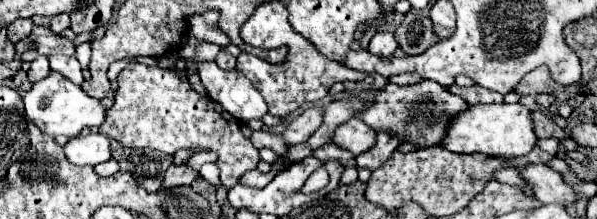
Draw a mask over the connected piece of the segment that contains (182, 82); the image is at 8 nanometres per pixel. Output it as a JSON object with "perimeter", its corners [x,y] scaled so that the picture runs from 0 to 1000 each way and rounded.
{"perimeter":[[[300,265],[296,311],[266,311],[219,283],[196,347],[193,475],[179,511],[176,557],[166,575],[169,612],[193,630],[216,676],[256,676],[273,703],[293,703],[296,685],[343,685],[363,703],[363,767],[370,785],[370,840],[384,868],[404,795],[427,776],[434,749],[434,685],[420,639],[407,621],[404,557],[397,557],[367,466],[330,429],[310,338],[310,274]]]}

